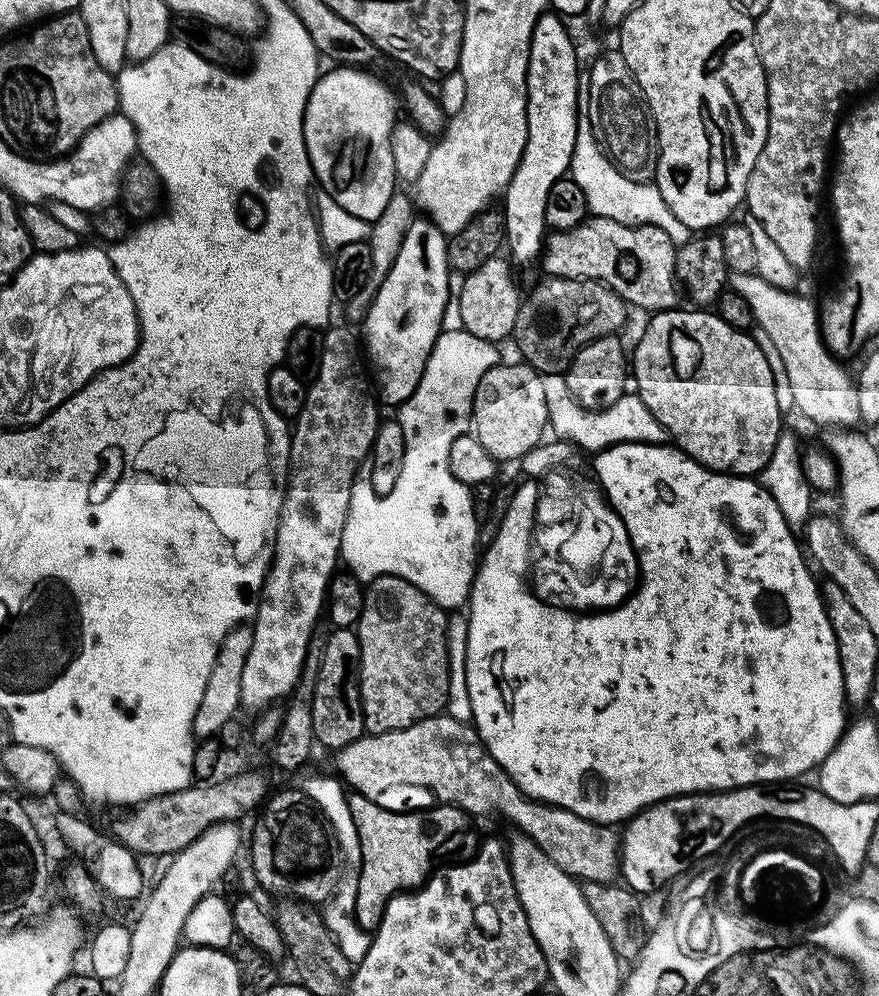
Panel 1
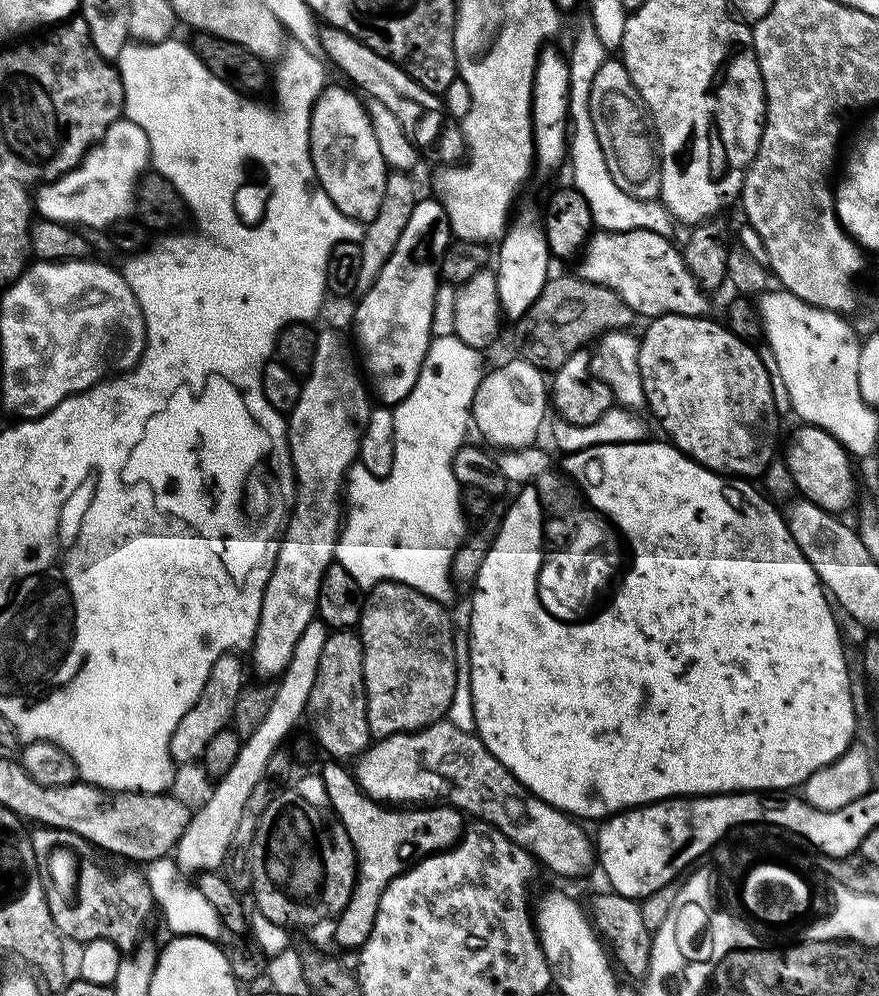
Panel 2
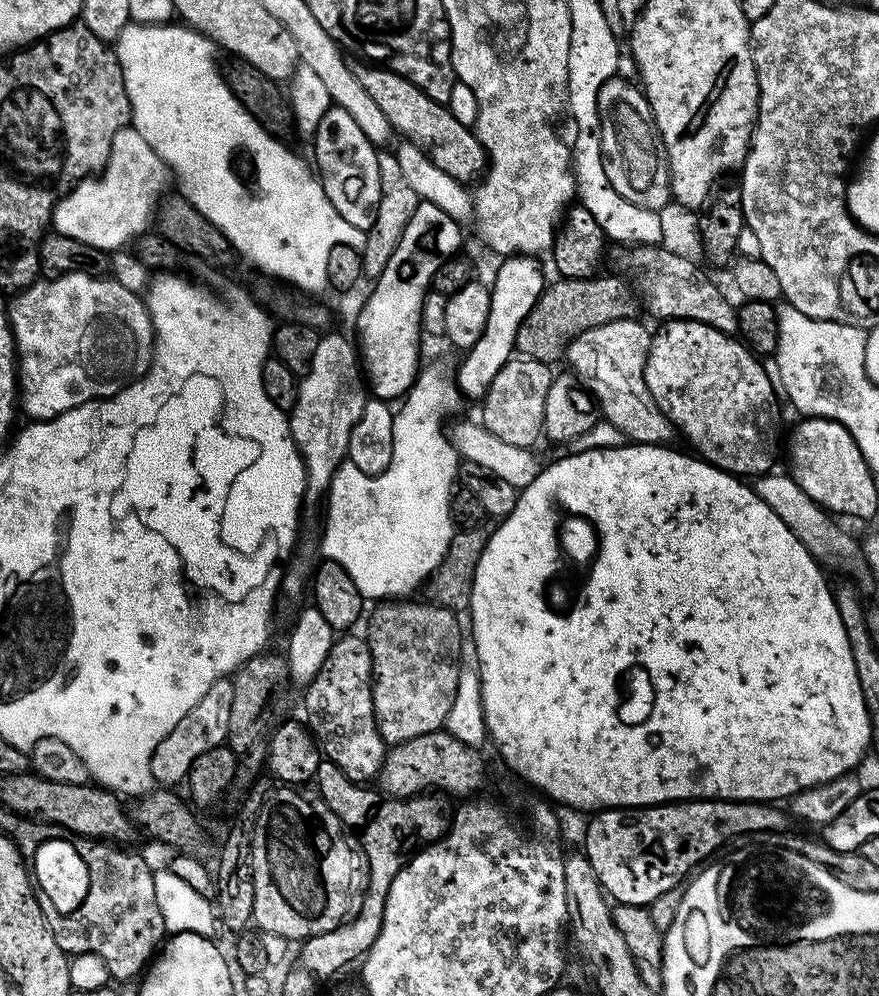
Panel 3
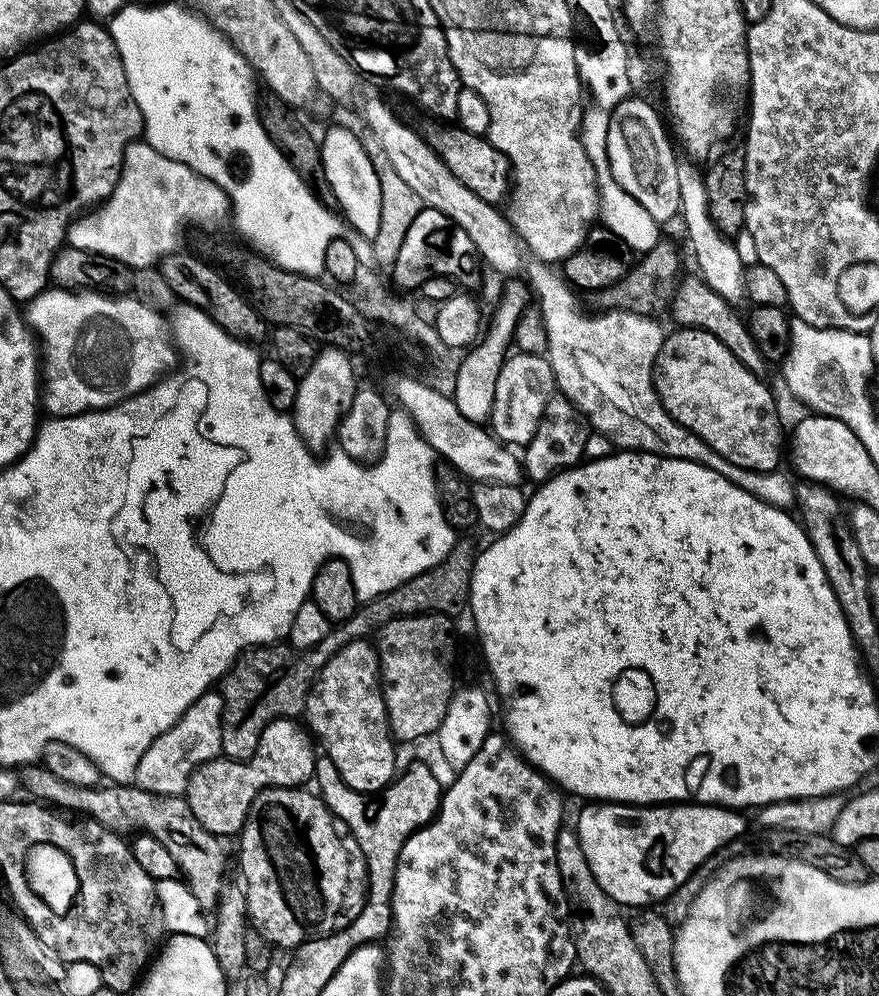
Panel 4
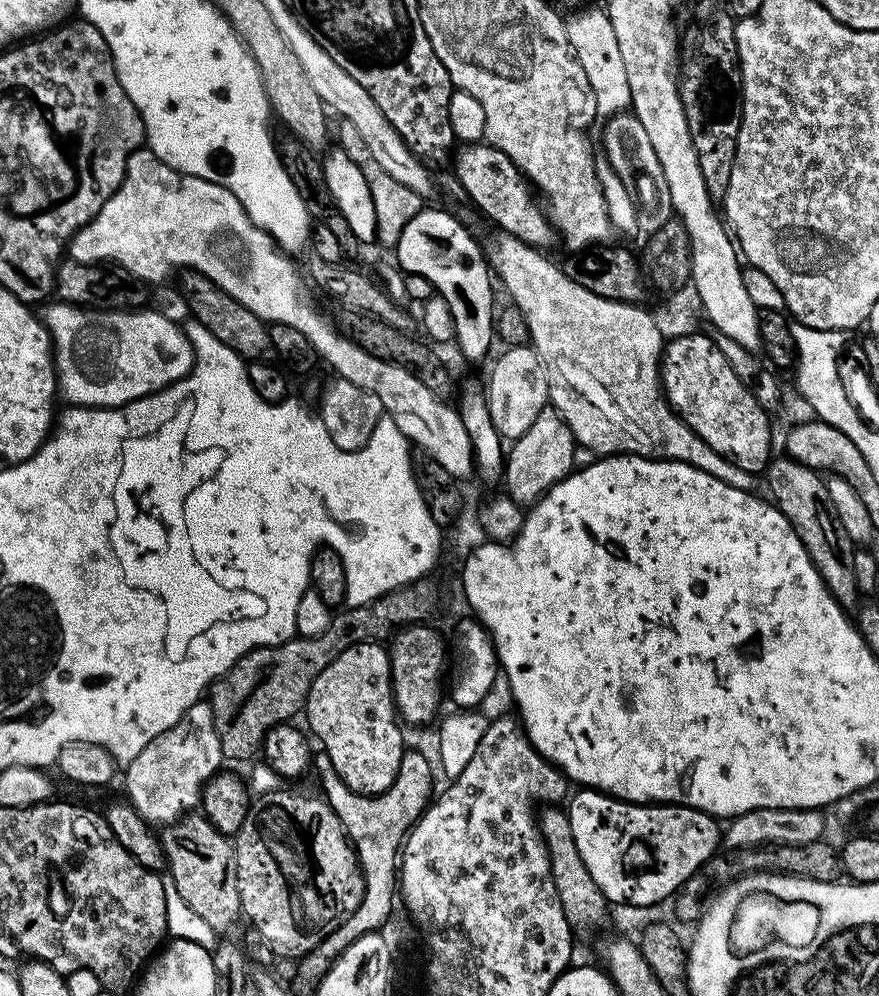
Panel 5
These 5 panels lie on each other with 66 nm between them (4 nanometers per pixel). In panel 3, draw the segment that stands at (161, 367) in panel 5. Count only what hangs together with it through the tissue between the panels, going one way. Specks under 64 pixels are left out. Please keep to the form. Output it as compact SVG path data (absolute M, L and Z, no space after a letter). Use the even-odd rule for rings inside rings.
M65 272L63 276L52 276L51 278L37 278L33 280L29 288L23 289L11 297L12 304L7 305L8 323L12 326L12 339L16 342L18 353L18 404L28 415L29 421L52 420L58 414L70 410L74 406L82 406L91 400L99 400L105 396L115 396L123 390L127 384L133 384L141 376L148 373L148 367L152 364L152 346L154 333L152 330L152 319L148 317L148 309L145 301L139 295L126 290L113 278L105 278L103 275L92 276L88 272Z

